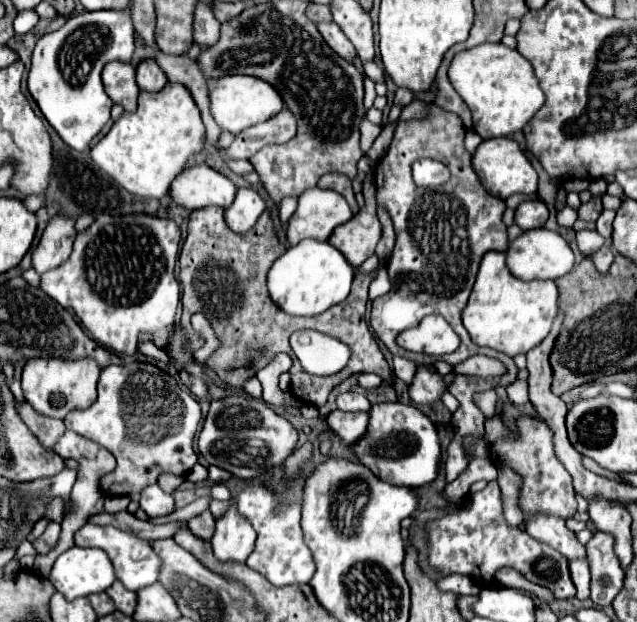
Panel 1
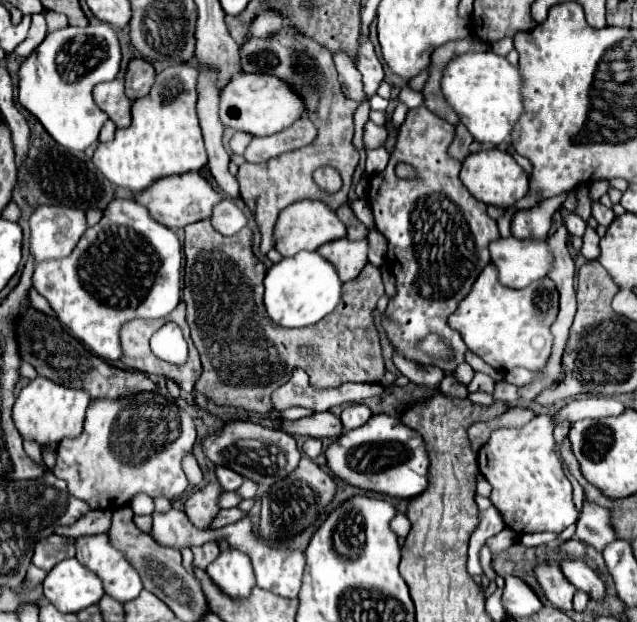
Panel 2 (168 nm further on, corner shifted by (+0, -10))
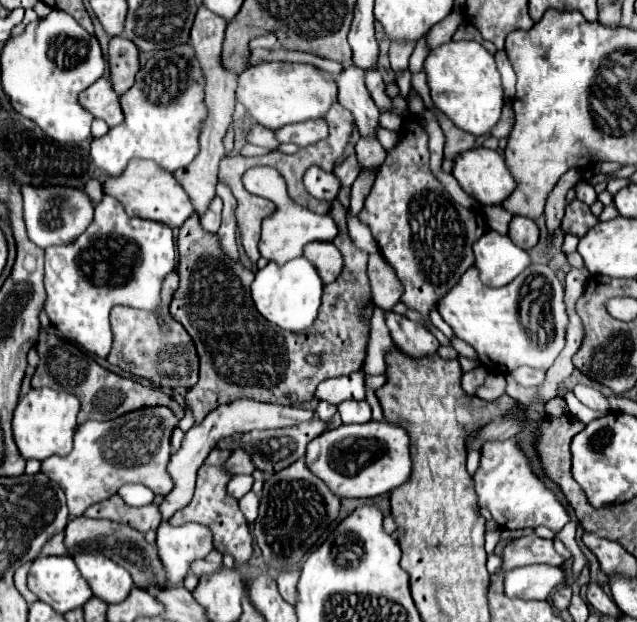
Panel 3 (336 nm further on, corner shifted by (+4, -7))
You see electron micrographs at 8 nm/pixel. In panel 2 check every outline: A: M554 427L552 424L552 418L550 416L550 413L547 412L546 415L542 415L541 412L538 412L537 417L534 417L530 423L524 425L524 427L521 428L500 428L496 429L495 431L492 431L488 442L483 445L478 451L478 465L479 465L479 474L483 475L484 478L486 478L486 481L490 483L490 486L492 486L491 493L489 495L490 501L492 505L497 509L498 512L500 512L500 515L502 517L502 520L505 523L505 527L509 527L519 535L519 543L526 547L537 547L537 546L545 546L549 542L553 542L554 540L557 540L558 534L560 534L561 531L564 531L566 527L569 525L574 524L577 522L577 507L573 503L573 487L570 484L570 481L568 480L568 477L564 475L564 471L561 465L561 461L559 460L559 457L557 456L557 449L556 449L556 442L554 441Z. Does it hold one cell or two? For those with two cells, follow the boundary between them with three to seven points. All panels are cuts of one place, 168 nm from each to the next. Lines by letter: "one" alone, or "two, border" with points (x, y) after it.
A: two, border (557, 534), (549, 530), (541, 530), (531, 533), (525, 532), (519, 536)

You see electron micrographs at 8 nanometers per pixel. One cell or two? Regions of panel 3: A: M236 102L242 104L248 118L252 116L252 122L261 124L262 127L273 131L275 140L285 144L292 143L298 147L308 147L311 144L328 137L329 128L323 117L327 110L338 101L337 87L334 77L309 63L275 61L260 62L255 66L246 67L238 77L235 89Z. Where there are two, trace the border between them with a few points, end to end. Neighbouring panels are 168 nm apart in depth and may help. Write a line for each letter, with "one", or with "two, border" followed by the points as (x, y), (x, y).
A: two, border (322, 119), (317, 117), (295, 121), (277, 127), (273, 131)

